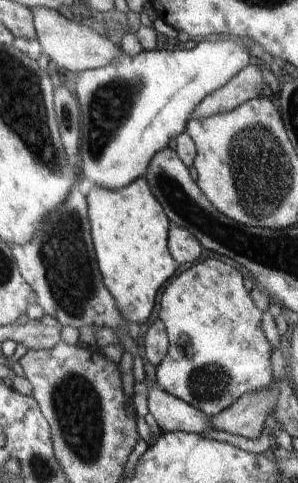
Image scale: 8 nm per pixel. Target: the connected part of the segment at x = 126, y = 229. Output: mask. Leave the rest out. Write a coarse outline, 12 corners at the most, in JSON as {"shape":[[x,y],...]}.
{"shape":[[145,177],[86,201],[103,282],[142,325],[177,268]]}

